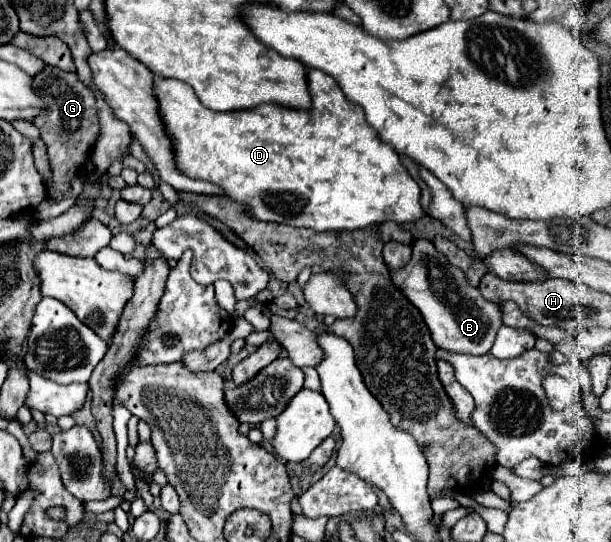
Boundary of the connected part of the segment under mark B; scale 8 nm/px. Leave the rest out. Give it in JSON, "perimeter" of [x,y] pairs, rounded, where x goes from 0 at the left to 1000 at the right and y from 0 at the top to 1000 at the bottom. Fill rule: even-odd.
{"perimeter":[[[687,441],[674,452],[674,478],[668,493],[661,493],[651,504],[642,500],[642,518],[655,530],[655,537],[661,537],[671,559],[684,566],[697,600],[704,603],[707,625],[717,637],[717,644],[727,644],[736,651],[763,651],[763,655],[792,655],[802,648],[812,611],[822,603],[815,563],[795,555],[779,530],[763,522],[759,504],[733,489],[727,470],[720,470],[704,445]],[[710,489],[723,496],[727,515],[733,522],[733,530],[723,541],[714,537],[704,515],[704,496]]]}

